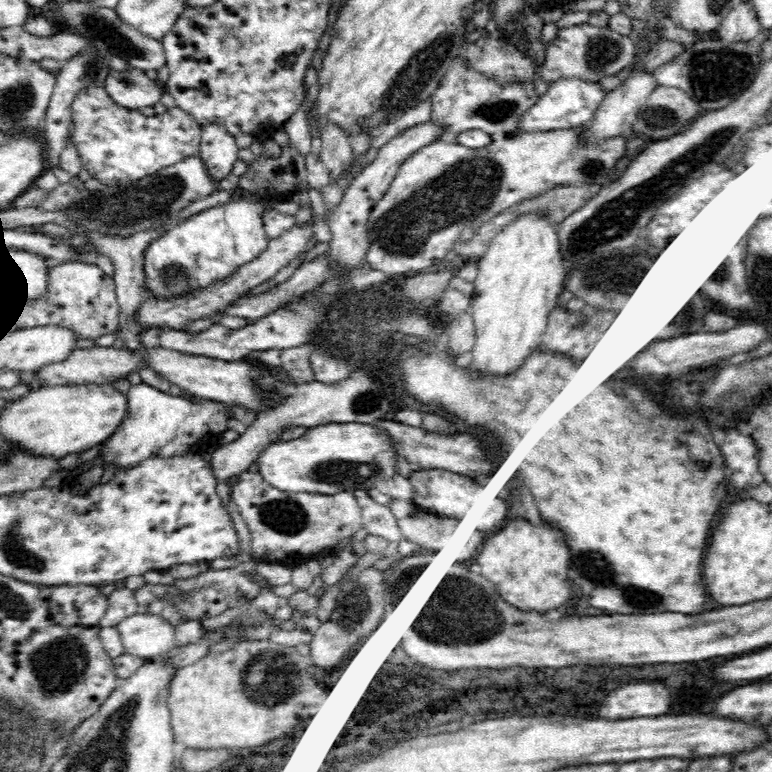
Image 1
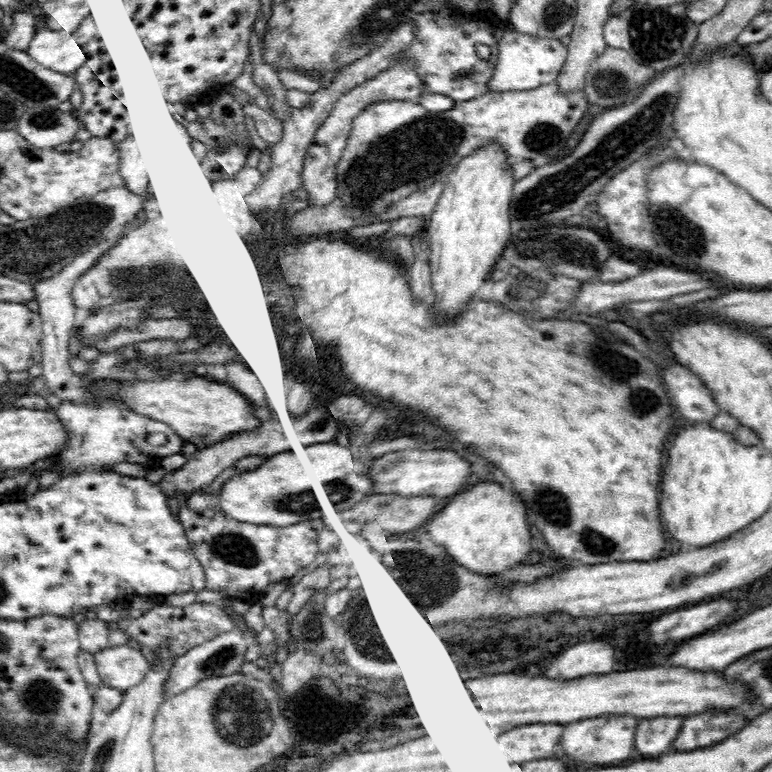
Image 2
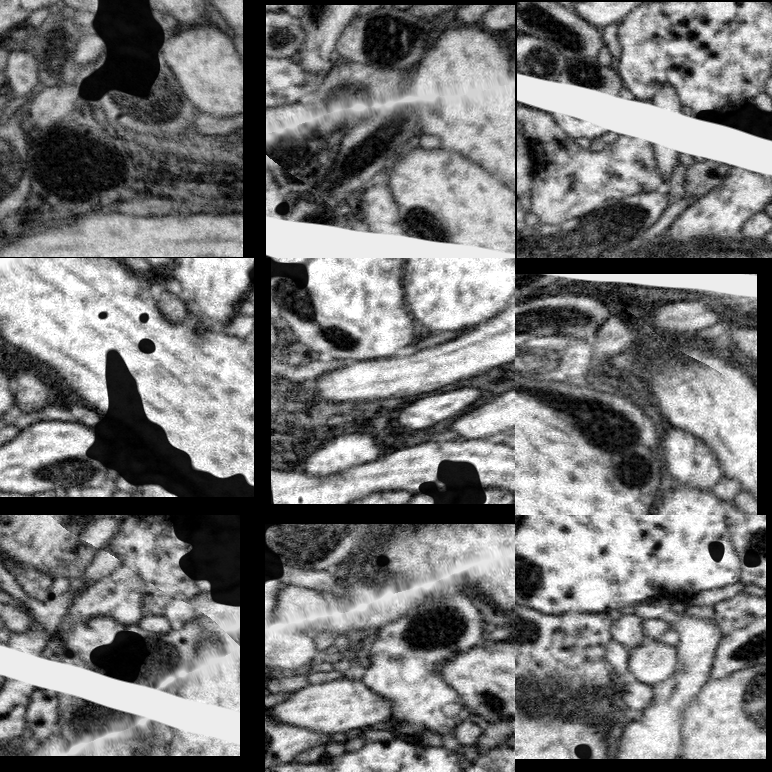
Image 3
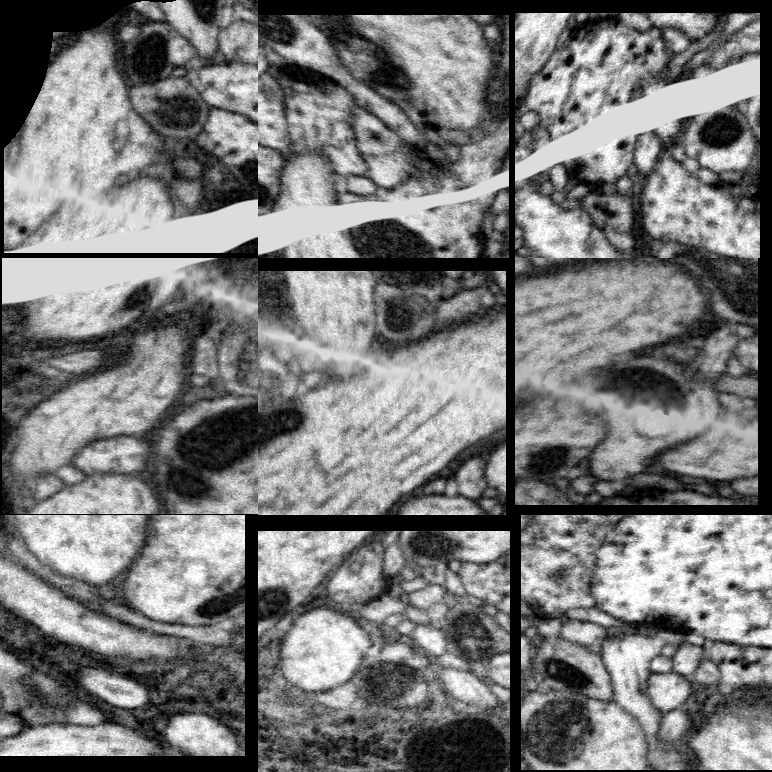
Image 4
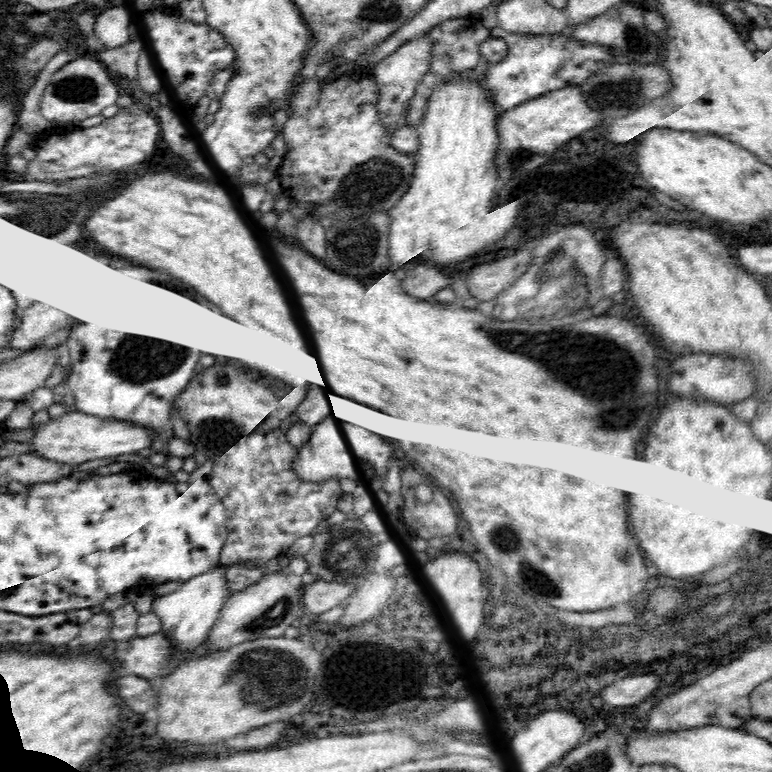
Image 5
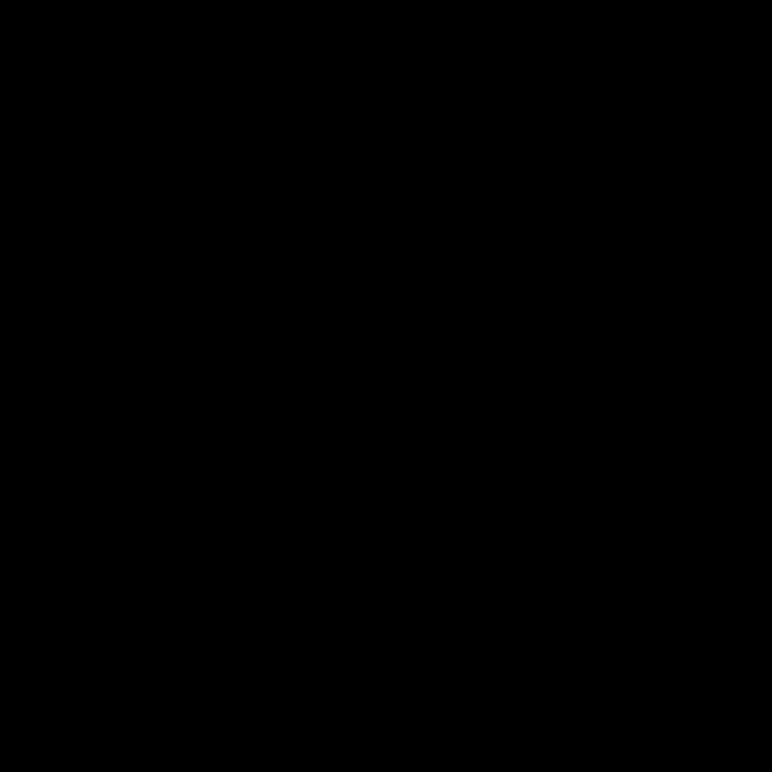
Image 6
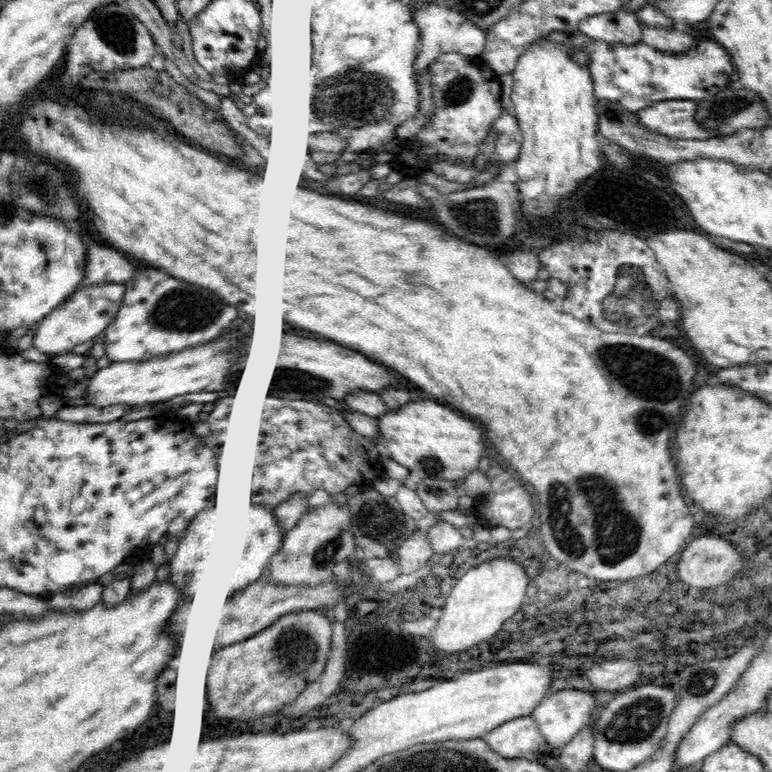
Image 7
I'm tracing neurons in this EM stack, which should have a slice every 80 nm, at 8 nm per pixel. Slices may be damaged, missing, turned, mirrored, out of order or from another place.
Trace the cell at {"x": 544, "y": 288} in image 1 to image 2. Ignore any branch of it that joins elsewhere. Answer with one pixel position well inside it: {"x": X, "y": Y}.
{"x": 469, "y": 228}

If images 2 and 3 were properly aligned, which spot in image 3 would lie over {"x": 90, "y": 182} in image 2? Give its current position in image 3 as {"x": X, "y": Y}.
{"x": 621, "y": 180}

